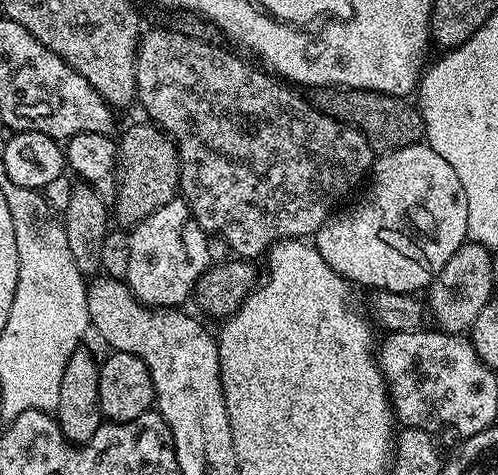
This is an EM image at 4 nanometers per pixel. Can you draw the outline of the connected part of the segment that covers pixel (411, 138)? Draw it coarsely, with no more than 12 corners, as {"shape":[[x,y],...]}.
{"shape":[[316,87],[318,112],[356,128],[372,153],[424,139],[410,99]]}

